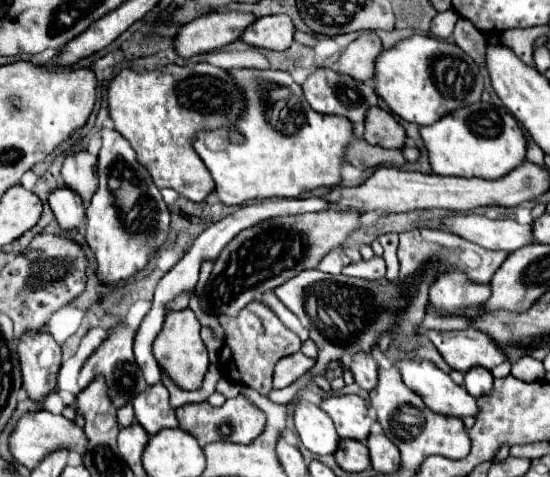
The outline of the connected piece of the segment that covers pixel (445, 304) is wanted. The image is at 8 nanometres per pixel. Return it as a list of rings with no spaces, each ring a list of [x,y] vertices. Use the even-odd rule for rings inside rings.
[[[443,271],[439,279],[429,287],[429,303],[447,313],[455,313],[461,307],[487,303],[491,287],[483,283],[471,283],[463,271]]]

